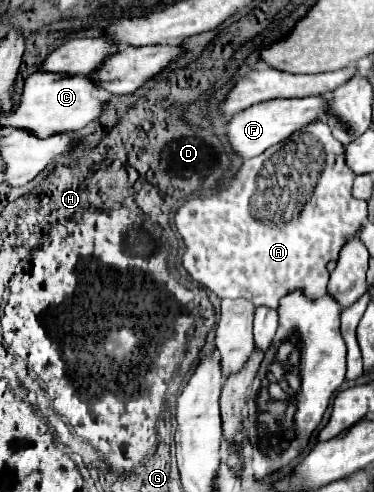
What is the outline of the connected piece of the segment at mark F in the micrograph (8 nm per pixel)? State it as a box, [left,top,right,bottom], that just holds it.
[226,96,328,158]

